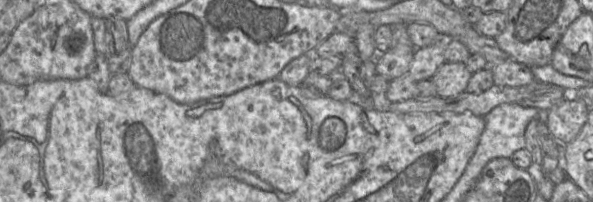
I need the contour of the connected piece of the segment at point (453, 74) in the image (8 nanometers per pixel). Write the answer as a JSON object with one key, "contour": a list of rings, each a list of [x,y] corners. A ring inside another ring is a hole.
{"contour":[[[445,62],[433,75],[431,80],[438,97],[456,97],[466,90],[471,73],[463,62]]]}

